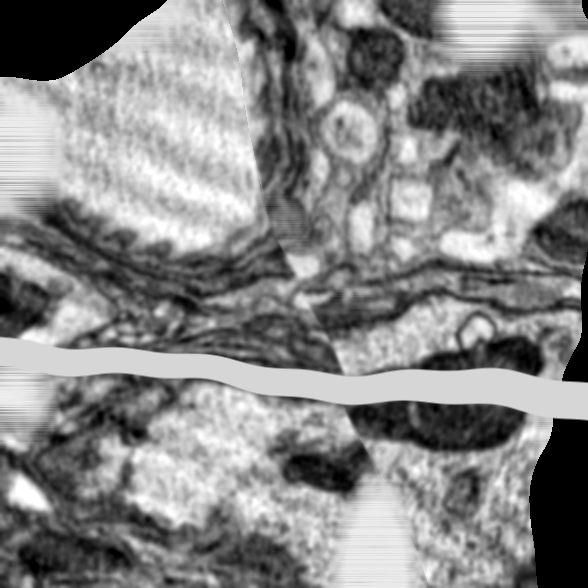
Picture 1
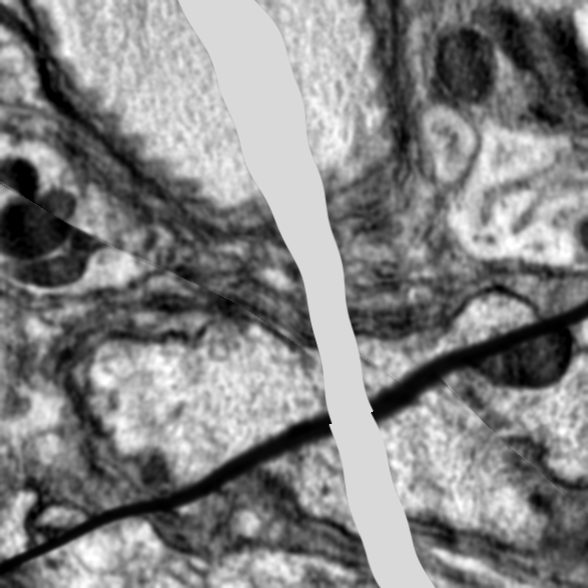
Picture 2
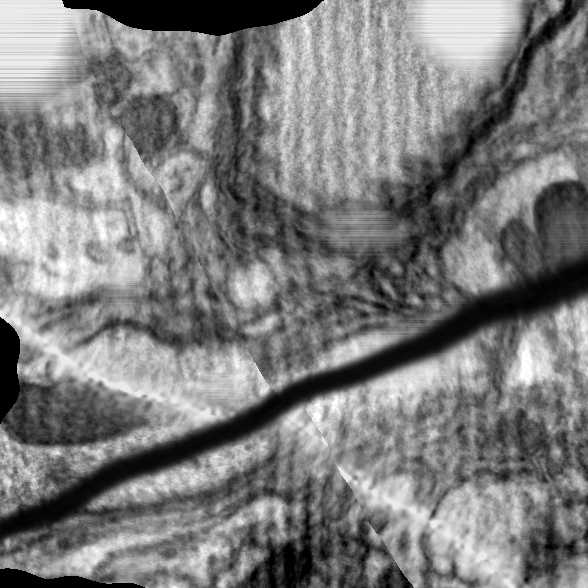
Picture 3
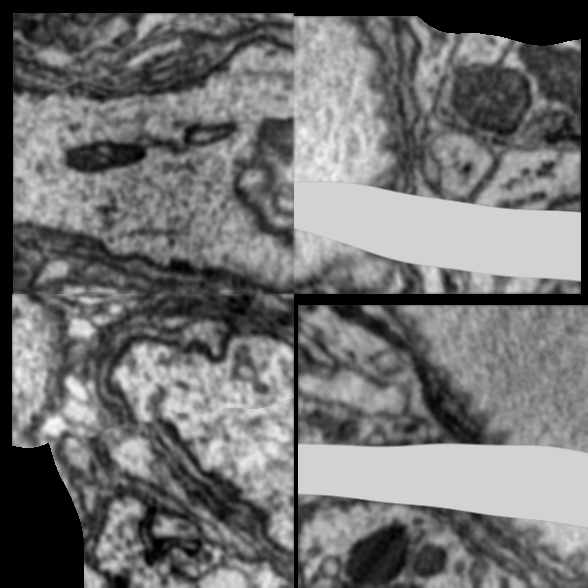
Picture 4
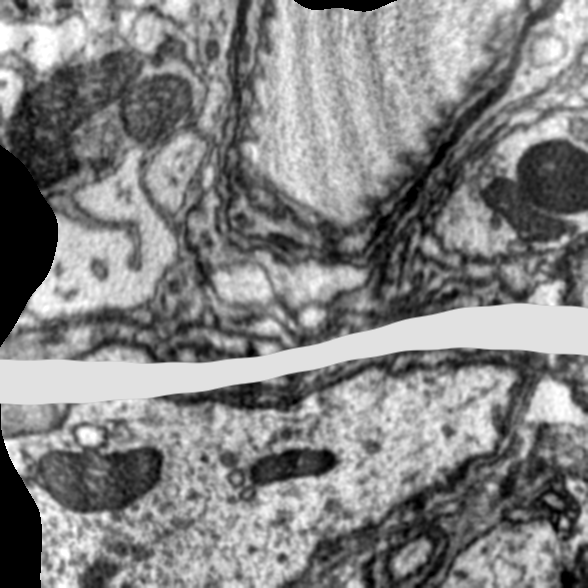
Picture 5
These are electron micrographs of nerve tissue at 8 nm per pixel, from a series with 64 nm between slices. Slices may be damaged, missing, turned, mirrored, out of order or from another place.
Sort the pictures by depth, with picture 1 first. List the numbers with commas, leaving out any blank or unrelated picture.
1, 3, 5, 2, 4

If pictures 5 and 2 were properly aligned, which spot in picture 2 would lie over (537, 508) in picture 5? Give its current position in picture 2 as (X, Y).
(69, 519)

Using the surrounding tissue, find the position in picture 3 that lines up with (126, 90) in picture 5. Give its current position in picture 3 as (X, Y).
(116, 103)

